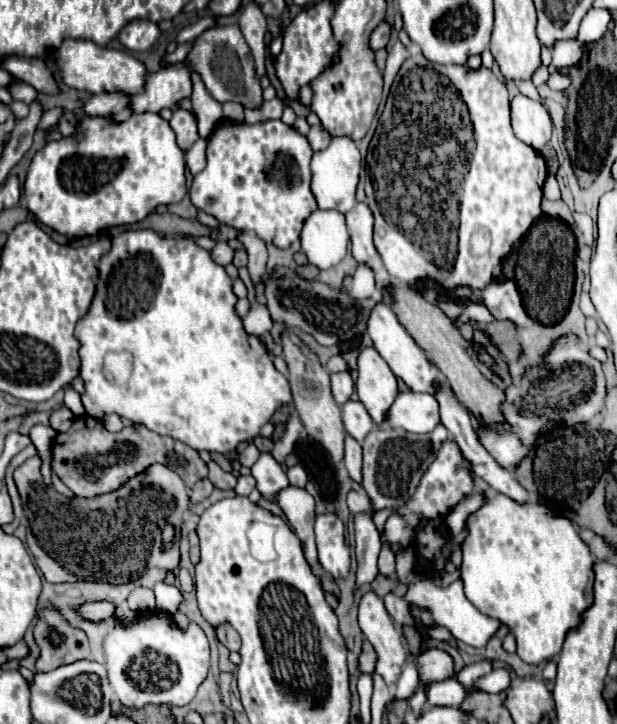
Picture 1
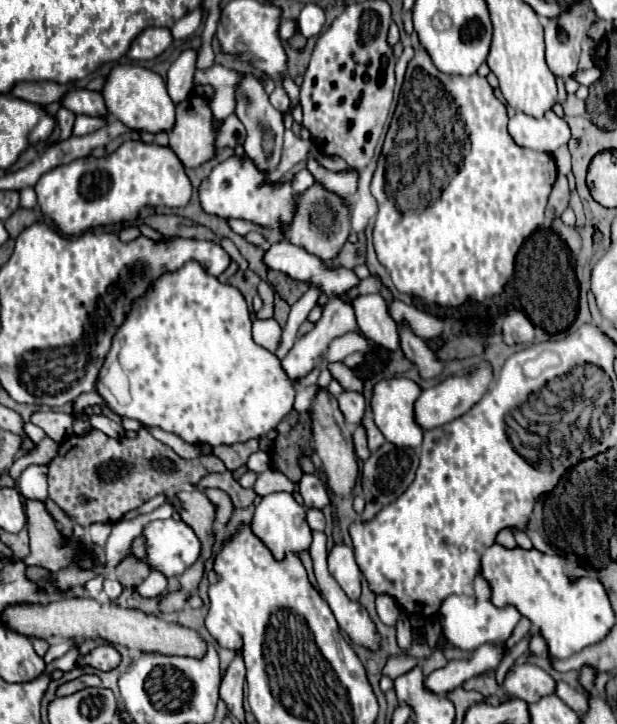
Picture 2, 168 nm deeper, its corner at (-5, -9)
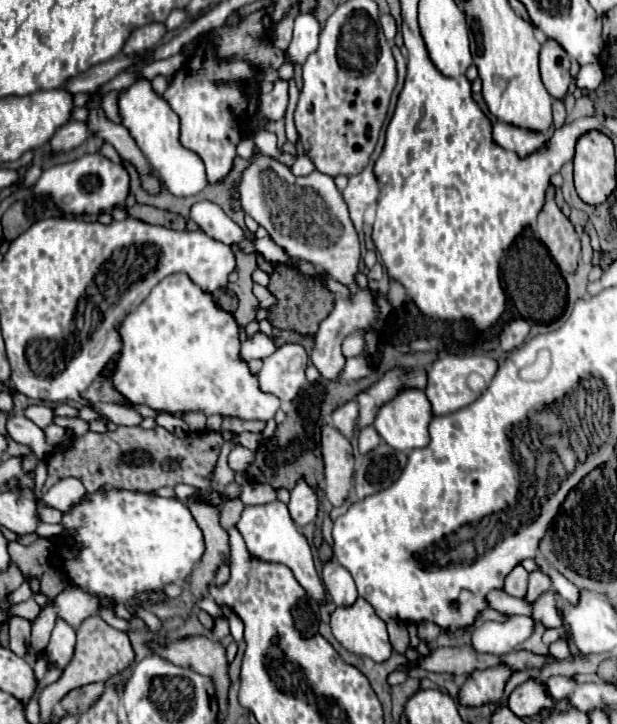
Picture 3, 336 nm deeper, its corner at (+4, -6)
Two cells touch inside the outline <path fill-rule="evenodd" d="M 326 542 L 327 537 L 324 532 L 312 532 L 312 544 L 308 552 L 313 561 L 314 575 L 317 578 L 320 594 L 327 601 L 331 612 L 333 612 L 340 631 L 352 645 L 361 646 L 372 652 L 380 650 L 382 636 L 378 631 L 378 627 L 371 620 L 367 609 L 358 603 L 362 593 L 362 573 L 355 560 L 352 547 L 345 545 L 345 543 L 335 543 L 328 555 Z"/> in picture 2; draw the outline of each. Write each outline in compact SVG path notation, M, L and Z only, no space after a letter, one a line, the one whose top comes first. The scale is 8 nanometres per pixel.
M312 532L312 544L308 552L313 561L313 569L321 596L327 601L329 609L333 612L335 620L339 625L340 631L348 639L352 645L361 646L367 650L375 652L381 649L382 636L378 631L378 627L371 620L369 612L362 606L362 604L349 599L343 590L337 584L337 581L333 579L333 576L328 571L328 554L326 549L327 537L324 532Z
M335 543L328 555L328 571L345 595L358 602L362 591L362 573L355 560L352 547L345 543Z

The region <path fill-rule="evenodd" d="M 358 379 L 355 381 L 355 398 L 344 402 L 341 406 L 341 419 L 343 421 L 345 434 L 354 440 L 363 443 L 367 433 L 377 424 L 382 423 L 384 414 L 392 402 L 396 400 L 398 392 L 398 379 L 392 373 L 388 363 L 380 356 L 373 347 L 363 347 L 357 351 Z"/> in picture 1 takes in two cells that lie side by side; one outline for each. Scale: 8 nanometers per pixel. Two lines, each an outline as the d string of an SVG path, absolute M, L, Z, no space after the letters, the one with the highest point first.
M374 346L361 348L355 357L358 360L355 399L361 401L375 424L380 424L399 395L398 379Z
M355 398L344 402L341 406L341 419L345 434L363 443L367 433L376 426L360 400Z

